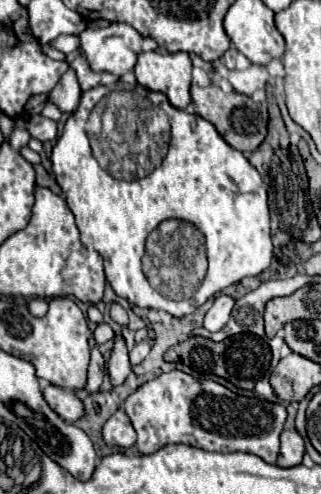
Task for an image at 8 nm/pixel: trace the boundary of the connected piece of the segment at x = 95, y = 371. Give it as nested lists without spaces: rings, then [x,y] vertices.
[[[93,346],[91,348],[91,364],[89,364],[89,380],[85,384],[85,390],[97,392],[103,382],[103,376],[105,376],[105,360],[103,360],[103,354],[99,352],[99,348]]]

